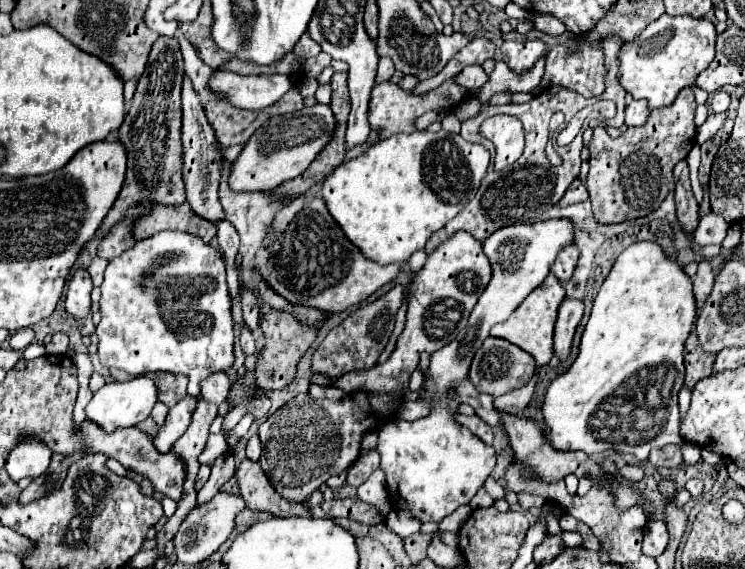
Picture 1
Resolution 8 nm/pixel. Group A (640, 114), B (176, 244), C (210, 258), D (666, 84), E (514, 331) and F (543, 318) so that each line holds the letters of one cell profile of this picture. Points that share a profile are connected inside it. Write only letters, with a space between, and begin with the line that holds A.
A
B C
D
E F

